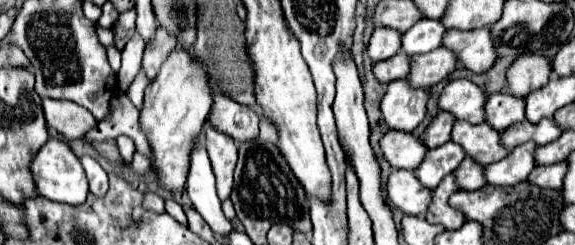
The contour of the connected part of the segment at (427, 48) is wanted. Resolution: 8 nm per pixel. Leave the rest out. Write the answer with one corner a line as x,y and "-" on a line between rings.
424,18
418,24
414,24
408,32
402,36
402,48
410,56
426,54
442,46
442,38
446,34
446,28
440,20

